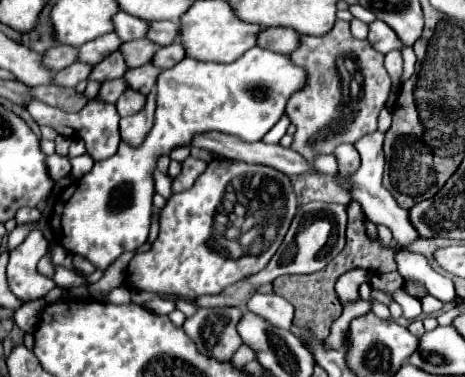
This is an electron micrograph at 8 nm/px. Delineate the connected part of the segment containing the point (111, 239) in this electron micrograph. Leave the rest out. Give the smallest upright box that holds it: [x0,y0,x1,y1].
[48,47,304,271]

